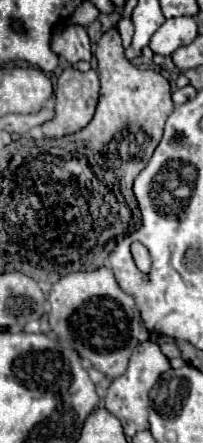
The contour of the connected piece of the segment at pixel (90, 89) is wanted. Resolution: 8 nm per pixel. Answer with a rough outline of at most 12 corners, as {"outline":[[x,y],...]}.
{"outline":[[66,68],[56,86],[56,118],[44,136],[86,128],[98,104],[98,74]]}

